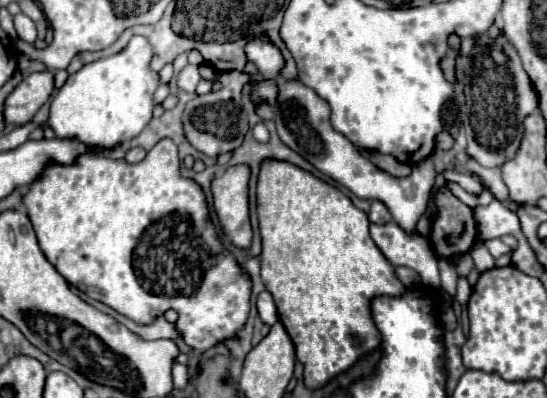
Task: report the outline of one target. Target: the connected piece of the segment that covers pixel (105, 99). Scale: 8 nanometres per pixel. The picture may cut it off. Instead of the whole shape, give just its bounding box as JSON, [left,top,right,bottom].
[49,36,159,146]

